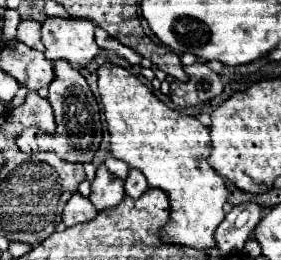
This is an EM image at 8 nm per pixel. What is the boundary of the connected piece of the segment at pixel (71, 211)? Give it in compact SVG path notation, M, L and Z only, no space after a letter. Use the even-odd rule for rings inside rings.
M75 193L75 195L67 201L67 205L65 205L65 209L63 209L63 223L65 223L67 227L71 227L71 225L75 225L75 223L91 221L95 215L97 215L95 205L91 205L91 201L89 201L87 197Z

